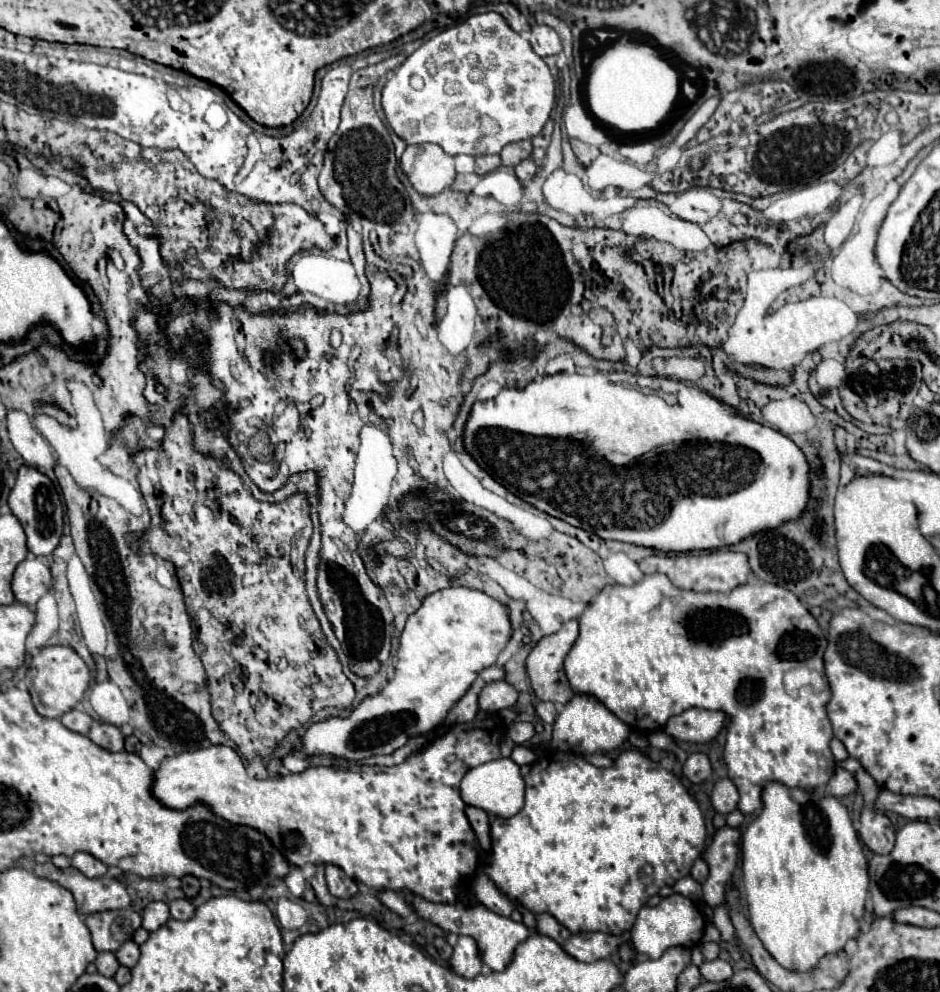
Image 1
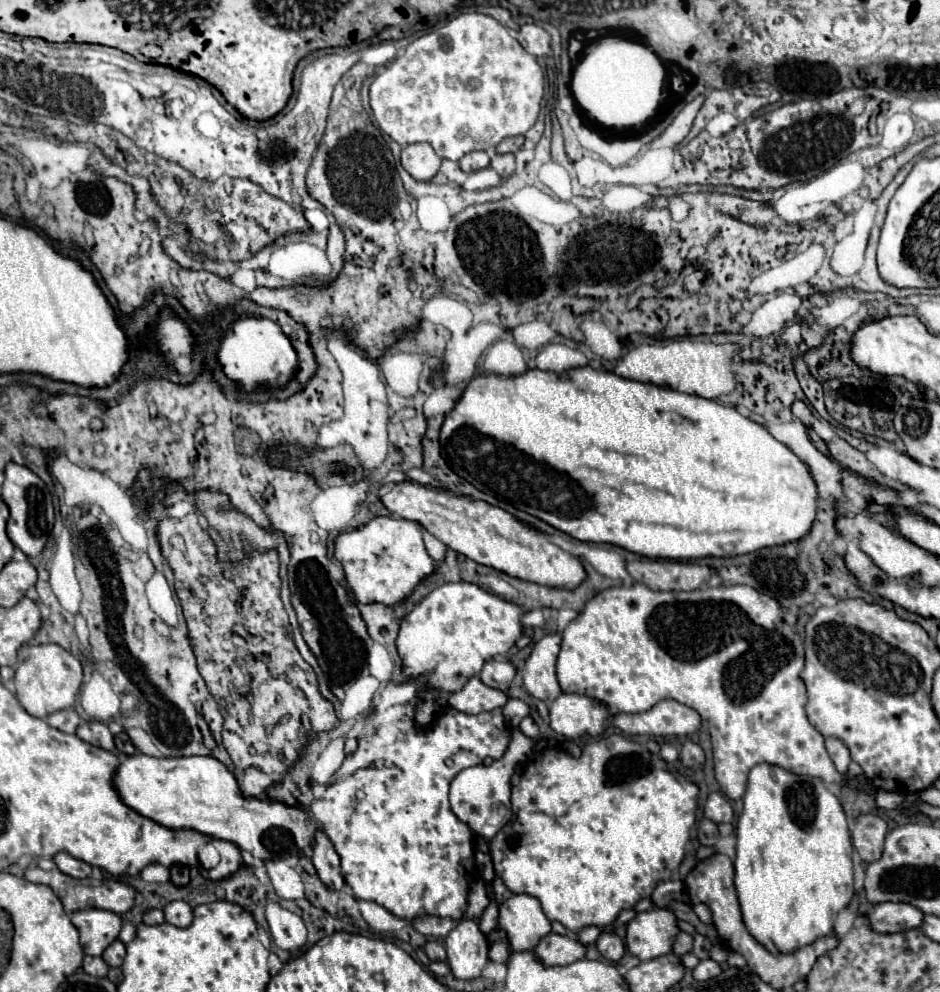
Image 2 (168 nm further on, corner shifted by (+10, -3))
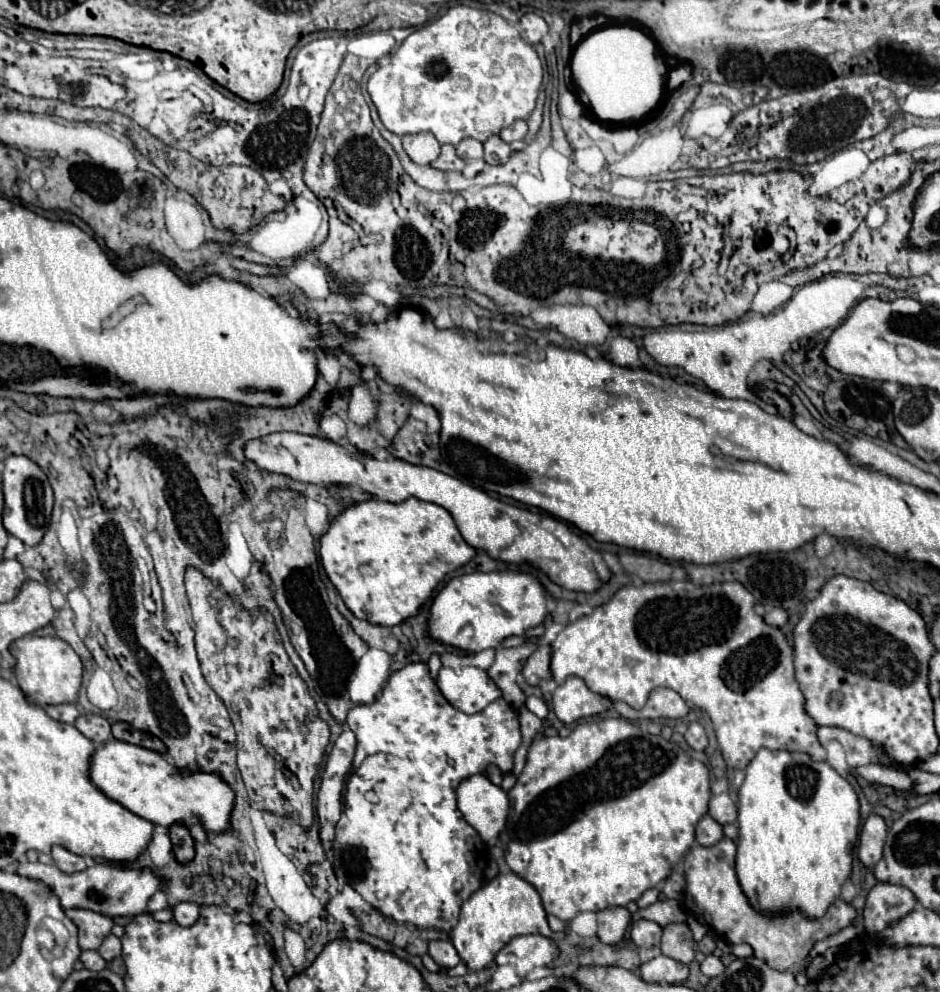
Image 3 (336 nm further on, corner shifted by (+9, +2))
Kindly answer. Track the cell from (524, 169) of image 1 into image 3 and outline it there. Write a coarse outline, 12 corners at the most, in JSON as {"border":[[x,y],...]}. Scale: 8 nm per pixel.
{"border":[[498,135],[484,141],[484,161],[506,163],[512,149]]}

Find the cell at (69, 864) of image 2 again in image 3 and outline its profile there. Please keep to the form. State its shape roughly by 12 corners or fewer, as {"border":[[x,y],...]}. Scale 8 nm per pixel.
{"border":[[56,845],[52,859],[64,873],[84,871],[80,855]]}

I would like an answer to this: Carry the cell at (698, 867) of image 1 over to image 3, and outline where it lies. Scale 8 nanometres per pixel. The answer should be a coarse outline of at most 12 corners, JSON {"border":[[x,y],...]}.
{"border":[[736,843],[694,845],[684,907],[754,957],[798,973],[814,943],[856,919],[756,911],[734,871]]}

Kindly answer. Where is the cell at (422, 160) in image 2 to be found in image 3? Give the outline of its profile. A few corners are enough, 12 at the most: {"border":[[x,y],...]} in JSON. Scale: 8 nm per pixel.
{"border":[[430,133],[404,135],[410,159],[430,165],[440,143]]}

